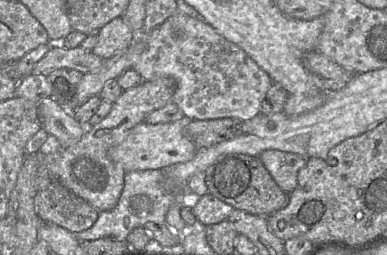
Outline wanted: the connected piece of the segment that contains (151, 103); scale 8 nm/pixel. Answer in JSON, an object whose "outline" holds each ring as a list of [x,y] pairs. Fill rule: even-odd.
{"outline":[[[161,77],[150,81],[142,81],[139,85],[124,90],[113,103],[112,109],[105,118],[95,125],[86,126],[86,130],[78,143],[65,149],[60,148],[56,153],[44,156],[44,161],[47,163],[50,172],[59,179],[64,187],[85,200],[99,212],[112,210],[117,205],[121,196],[126,172],[121,166],[110,159],[108,155],[109,149],[120,142],[127,131],[144,122],[151,112],[172,102],[176,88],[177,83],[173,78]]]}

